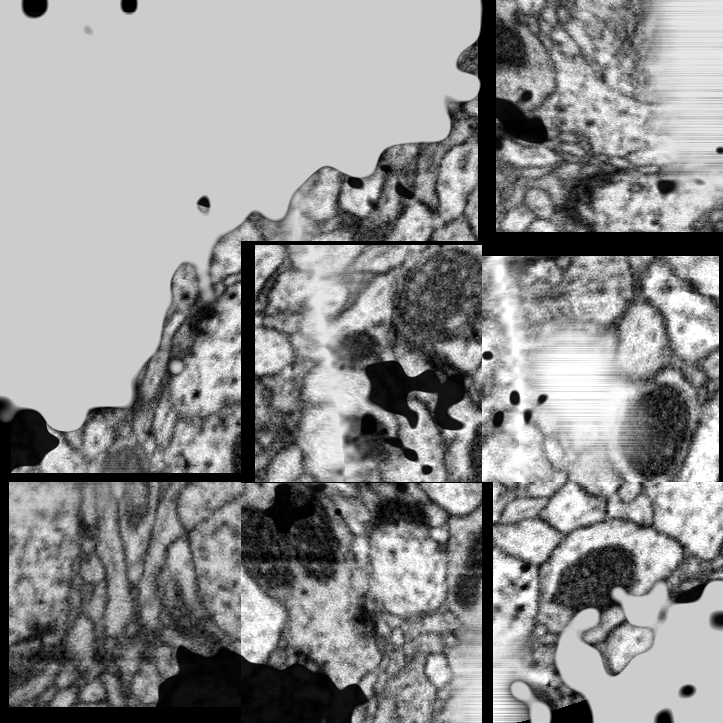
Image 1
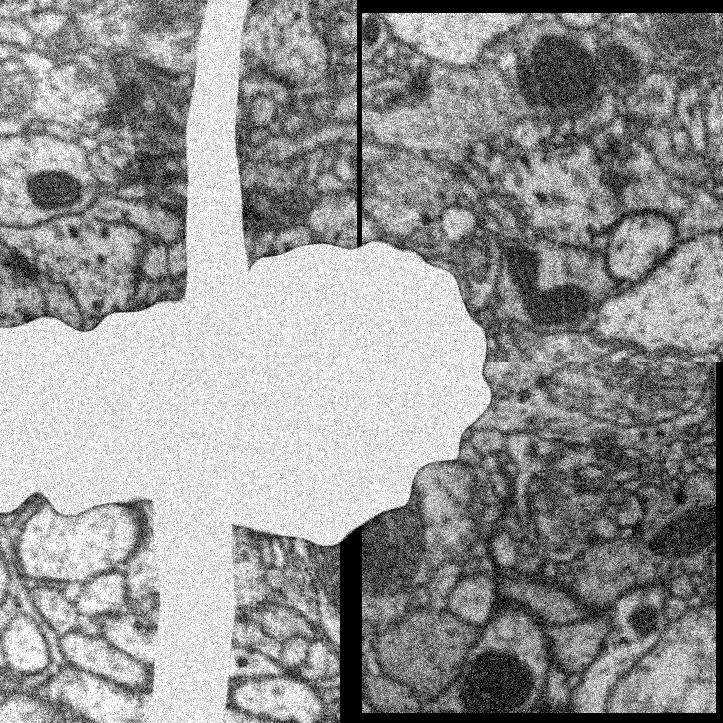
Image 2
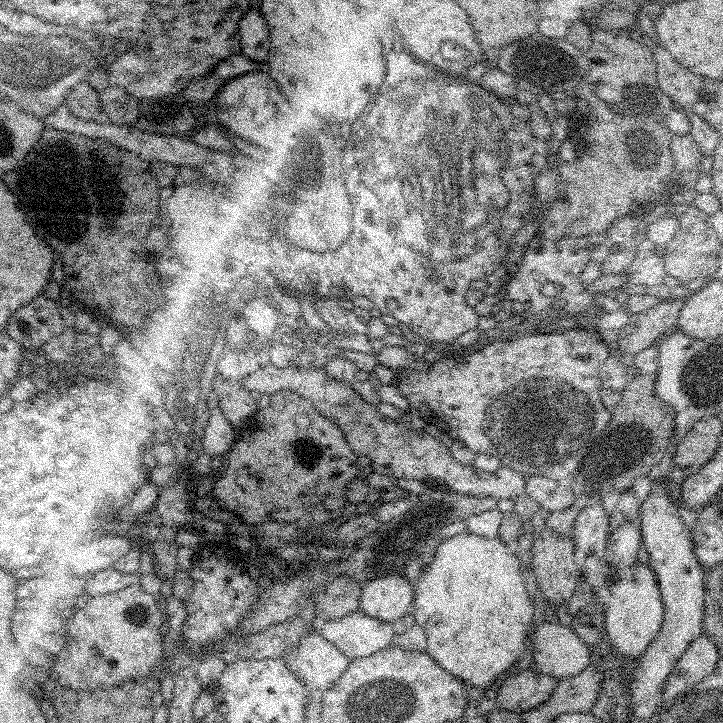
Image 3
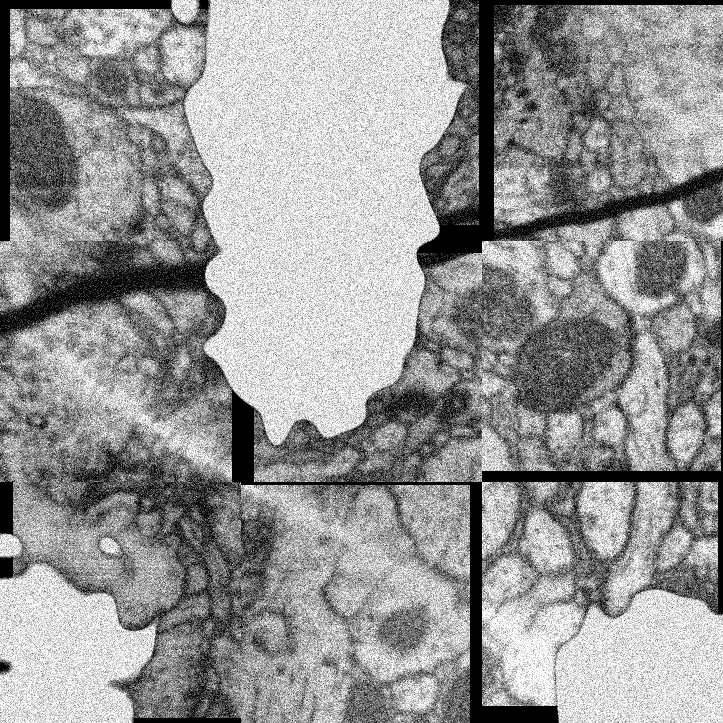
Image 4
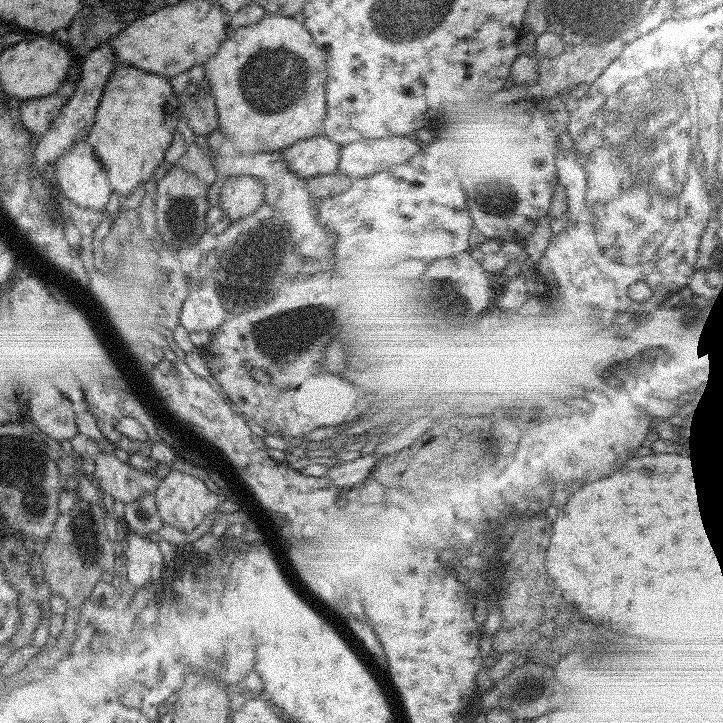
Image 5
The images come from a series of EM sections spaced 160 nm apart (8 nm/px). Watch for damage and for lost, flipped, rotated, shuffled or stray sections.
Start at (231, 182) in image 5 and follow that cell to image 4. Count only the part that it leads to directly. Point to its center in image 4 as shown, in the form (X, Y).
(374, 512)

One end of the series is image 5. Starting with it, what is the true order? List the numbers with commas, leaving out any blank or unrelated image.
5, 2, 1, 3, 4

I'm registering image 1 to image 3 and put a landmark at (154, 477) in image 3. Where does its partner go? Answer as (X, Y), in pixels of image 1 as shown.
(100, 602)

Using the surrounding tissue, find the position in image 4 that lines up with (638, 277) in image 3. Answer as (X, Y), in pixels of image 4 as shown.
(577, 190)

